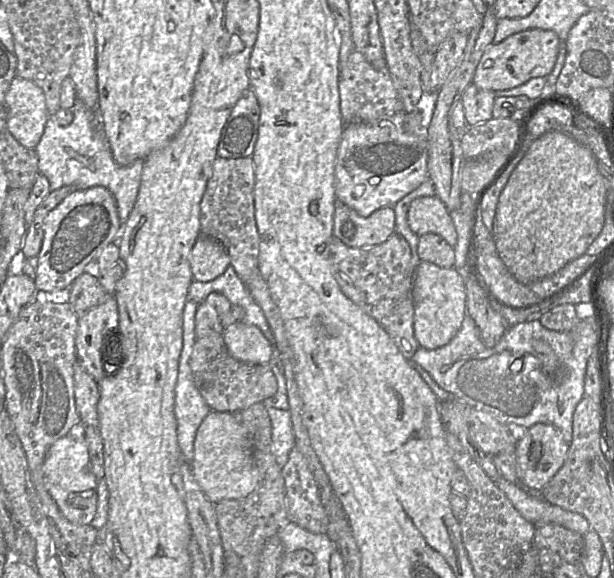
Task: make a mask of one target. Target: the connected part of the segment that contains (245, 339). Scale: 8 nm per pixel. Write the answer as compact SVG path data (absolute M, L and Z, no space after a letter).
M243 321L225 328L225 346L230 355L238 361L249 364L270 364L275 358L275 347L256 326Z

